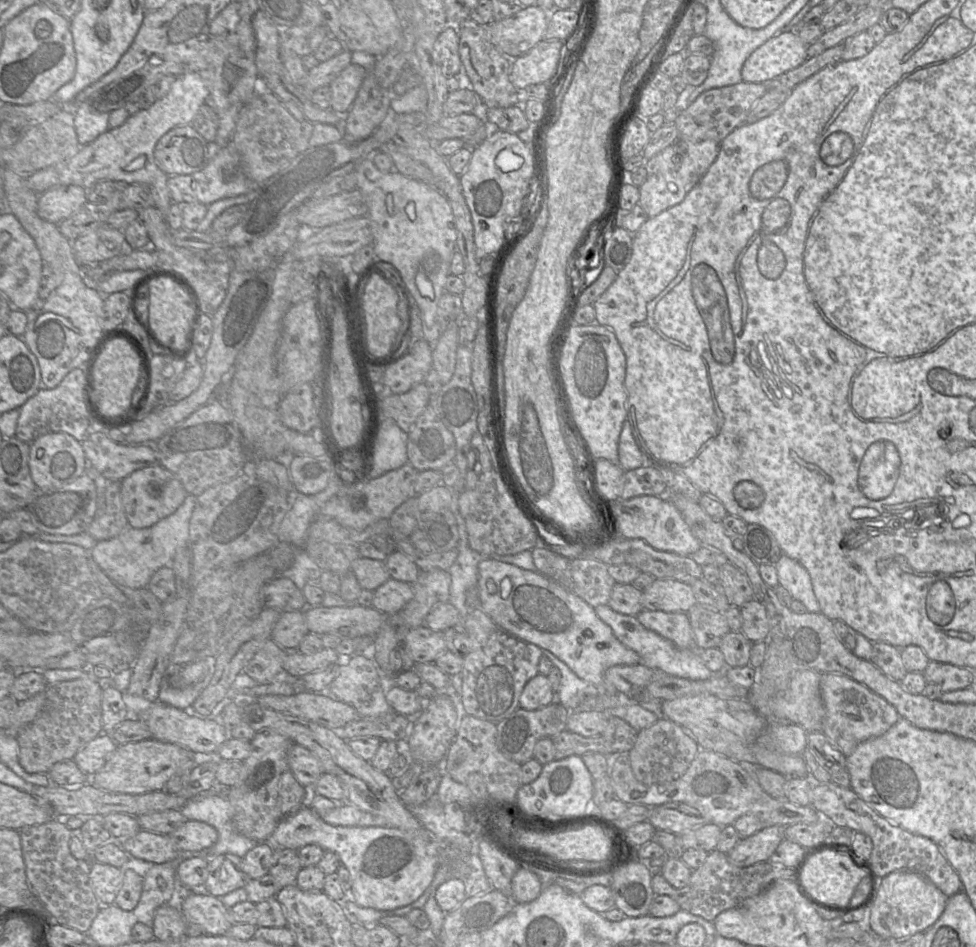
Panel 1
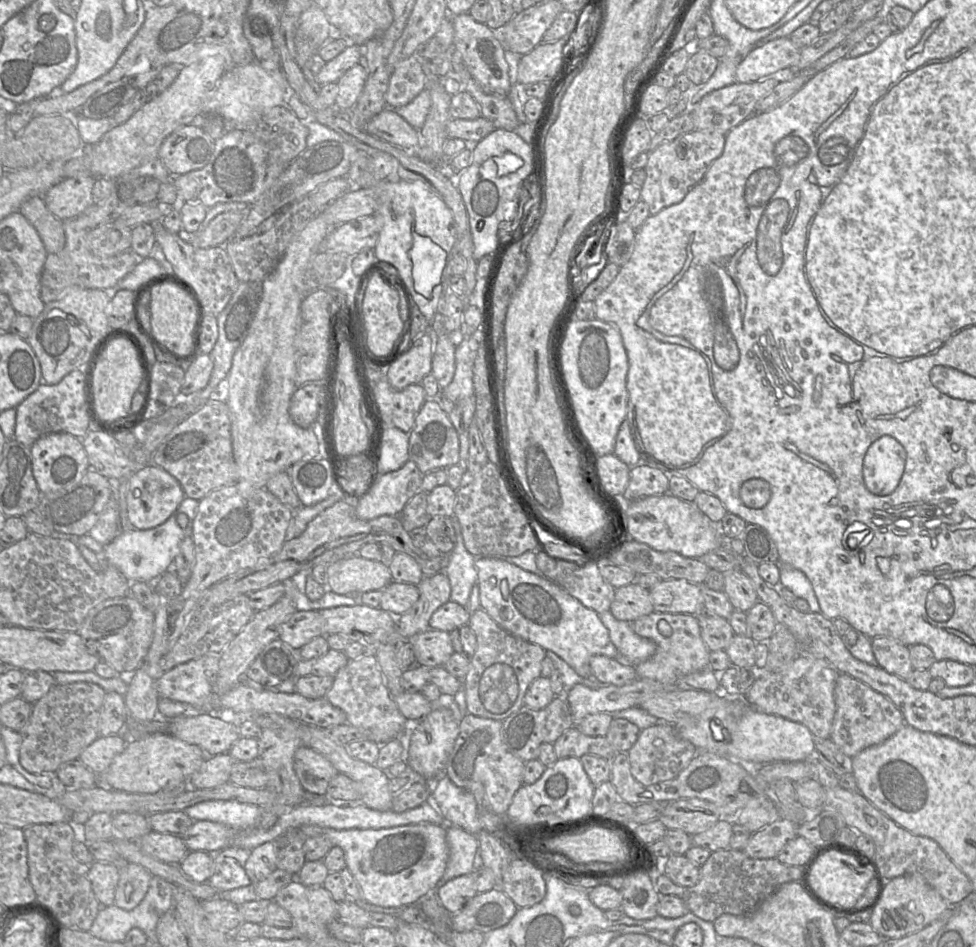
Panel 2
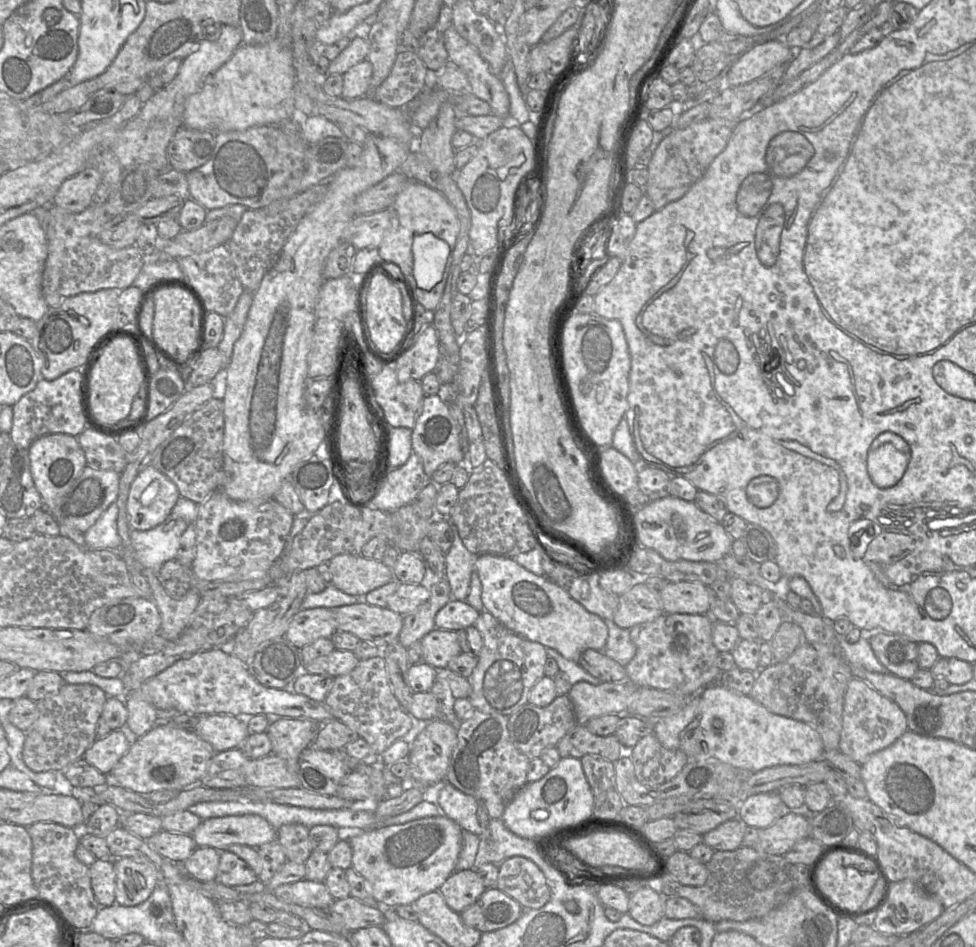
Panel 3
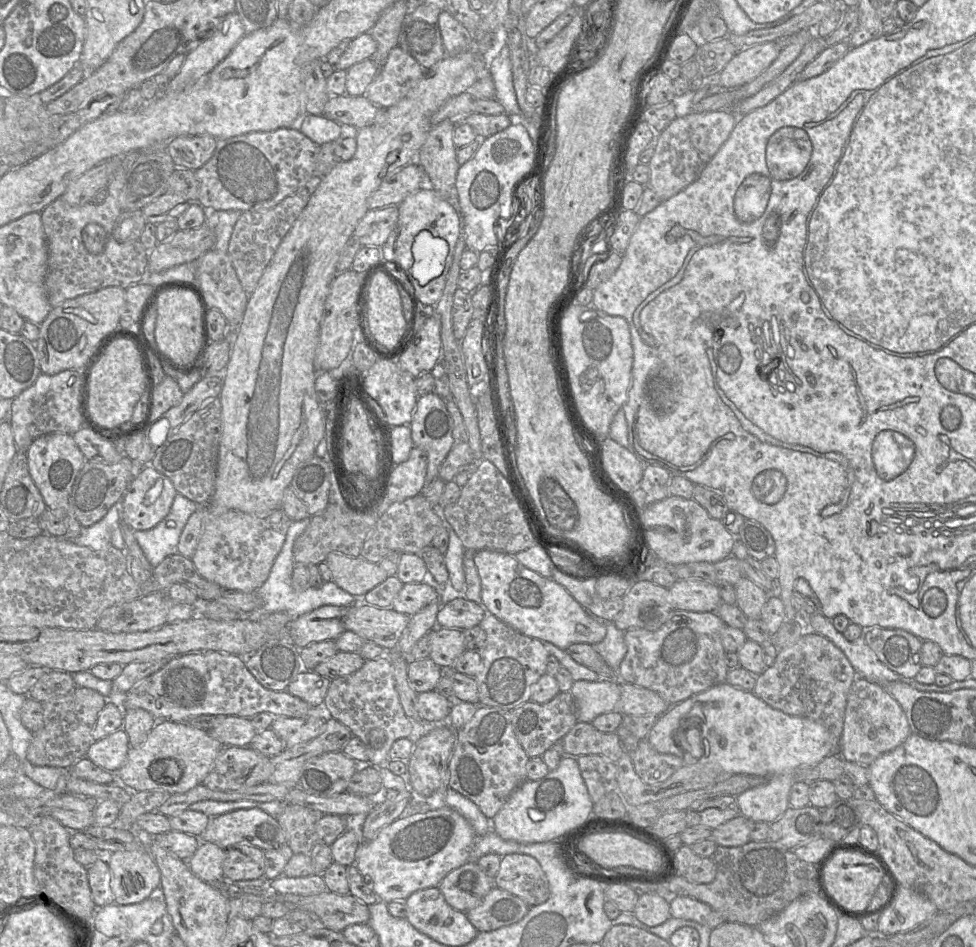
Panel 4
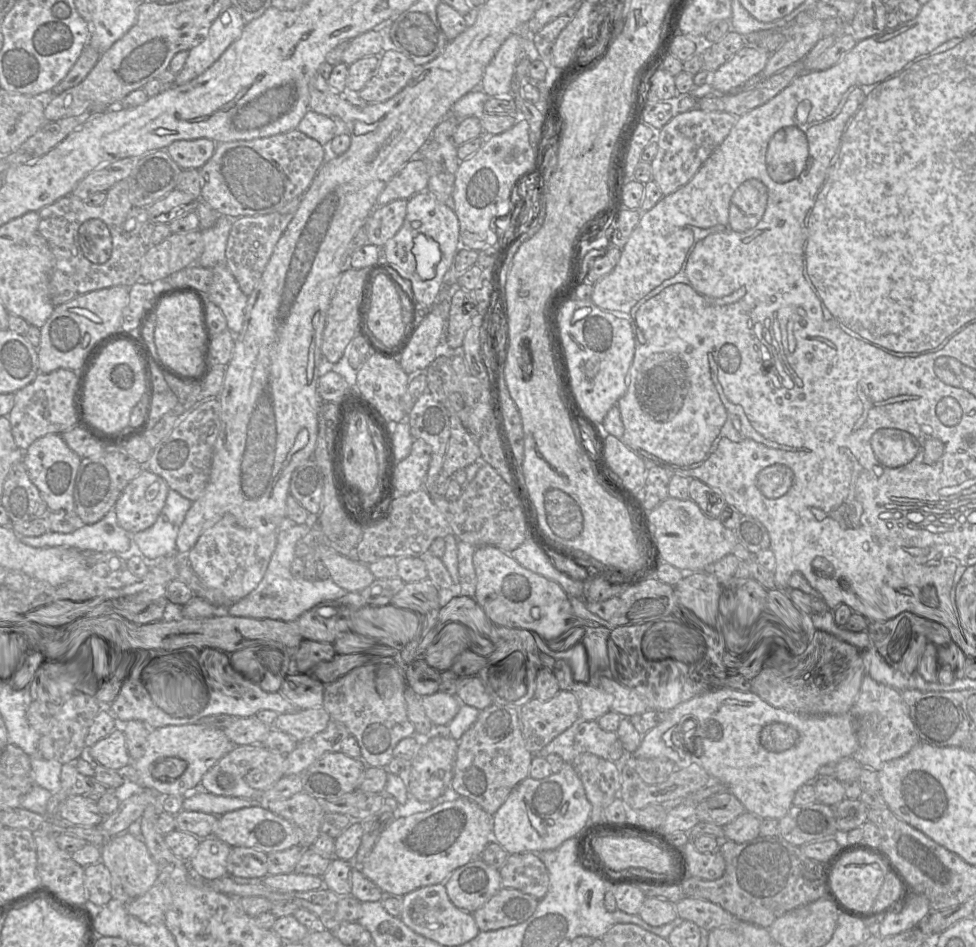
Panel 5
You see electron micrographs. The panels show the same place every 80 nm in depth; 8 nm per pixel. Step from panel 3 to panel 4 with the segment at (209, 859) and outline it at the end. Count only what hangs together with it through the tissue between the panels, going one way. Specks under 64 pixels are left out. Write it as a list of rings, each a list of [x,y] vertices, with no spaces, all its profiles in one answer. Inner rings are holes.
[[[201,841],[187,861],[190,870],[201,880],[218,885],[223,881],[223,863],[226,850],[214,843]]]

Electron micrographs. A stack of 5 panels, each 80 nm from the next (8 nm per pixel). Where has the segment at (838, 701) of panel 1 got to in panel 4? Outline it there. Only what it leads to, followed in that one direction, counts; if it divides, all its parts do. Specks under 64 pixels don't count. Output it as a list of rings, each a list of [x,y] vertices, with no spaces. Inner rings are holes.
[[[856,677],[847,697],[839,741],[841,757],[846,761],[868,767],[878,757],[901,745],[911,734],[905,712],[883,686]]]

